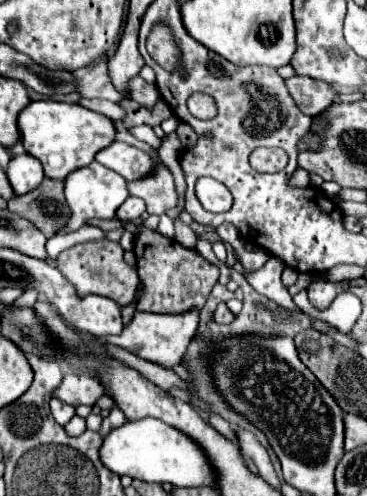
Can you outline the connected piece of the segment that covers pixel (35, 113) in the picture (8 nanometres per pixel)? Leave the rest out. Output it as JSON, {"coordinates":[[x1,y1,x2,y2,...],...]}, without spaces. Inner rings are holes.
{"coordinates":[[52,100,30,102,18,116,18,130,26,152,40,160,44,176,56,180,64,180,72,170,88,166,94,160,94,154,114,140,114,124,110,118,86,110,78,104]]}

